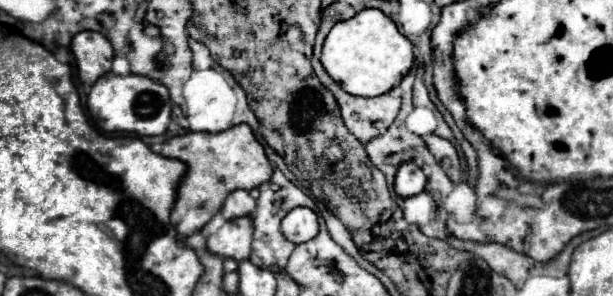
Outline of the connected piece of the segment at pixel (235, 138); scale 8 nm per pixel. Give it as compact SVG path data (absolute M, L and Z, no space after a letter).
M248 124L232 126L224 132L186 132L168 138L162 148L162 156L178 158L186 162L188 170L178 190L178 200L172 210L172 224L178 230L178 238L186 238L196 230L202 230L210 218L222 208L226 196L232 190L252 190L268 182L272 166L266 158L264 146L254 136Z

